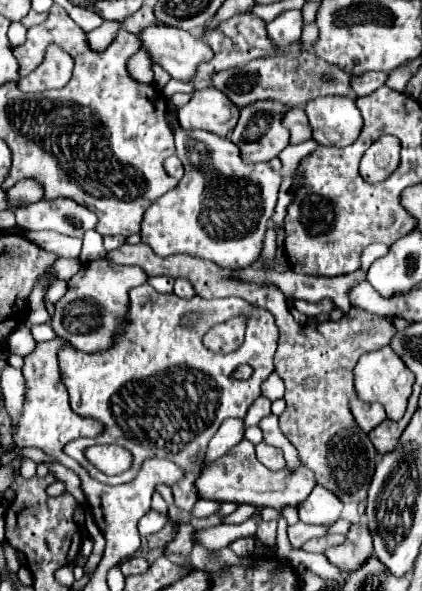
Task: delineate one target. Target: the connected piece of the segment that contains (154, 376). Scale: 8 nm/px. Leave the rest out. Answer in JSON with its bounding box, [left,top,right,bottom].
[58,284,278,510]

